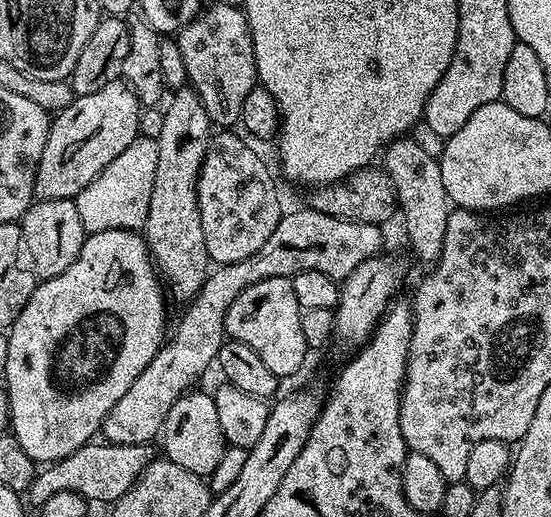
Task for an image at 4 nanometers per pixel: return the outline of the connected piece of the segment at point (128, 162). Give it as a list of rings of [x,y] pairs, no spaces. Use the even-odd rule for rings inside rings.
[[[136,137],[118,159],[113,159],[81,193],[75,197],[78,219],[82,219],[85,234],[111,229],[143,230],[146,215],[150,211],[150,191],[154,191],[154,171],[158,171],[158,143],[154,137]]]

